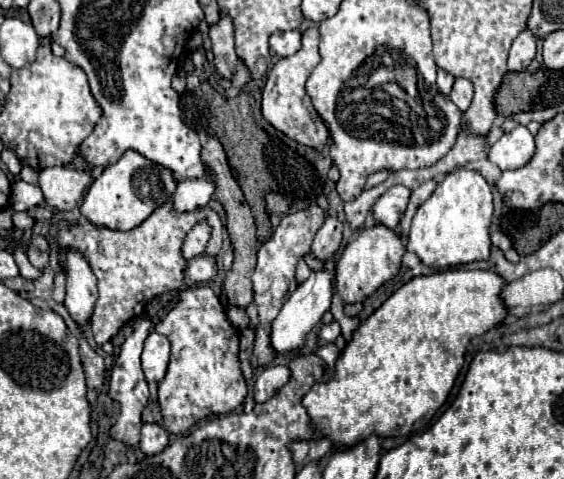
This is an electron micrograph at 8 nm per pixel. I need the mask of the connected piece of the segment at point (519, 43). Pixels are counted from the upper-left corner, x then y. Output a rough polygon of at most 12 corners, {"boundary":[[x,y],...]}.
{"boundary":[[525,28],[511,44],[509,70],[525,70],[537,36]]}

